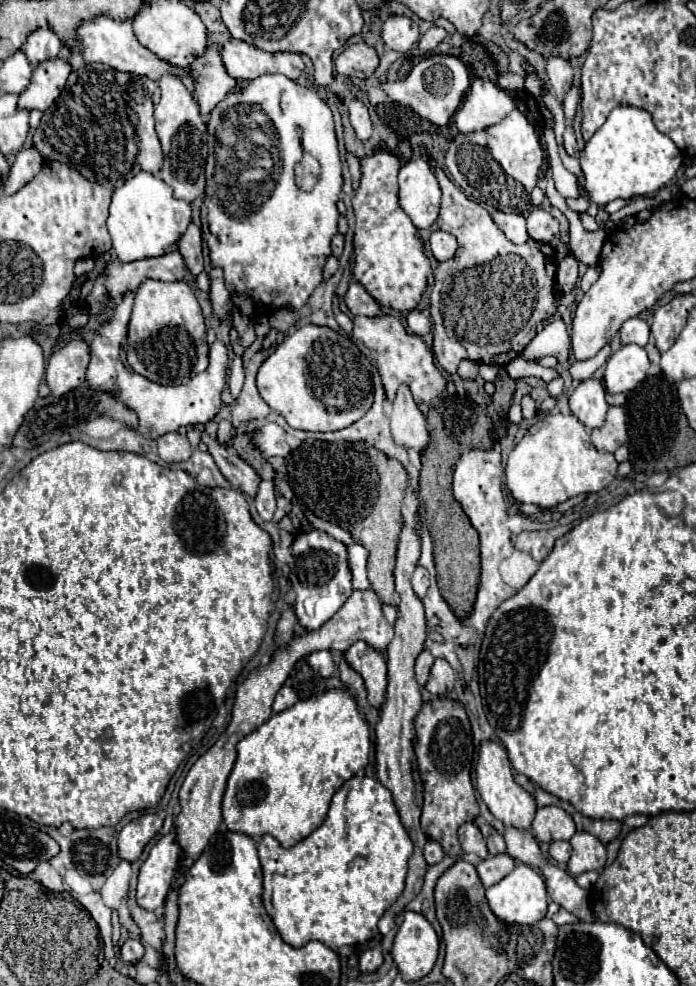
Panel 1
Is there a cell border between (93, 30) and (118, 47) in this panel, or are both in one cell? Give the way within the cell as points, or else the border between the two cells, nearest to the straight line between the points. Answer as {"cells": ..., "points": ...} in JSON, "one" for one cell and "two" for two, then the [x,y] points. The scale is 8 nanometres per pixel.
{"cells":"one","points":[[107,33]]}

